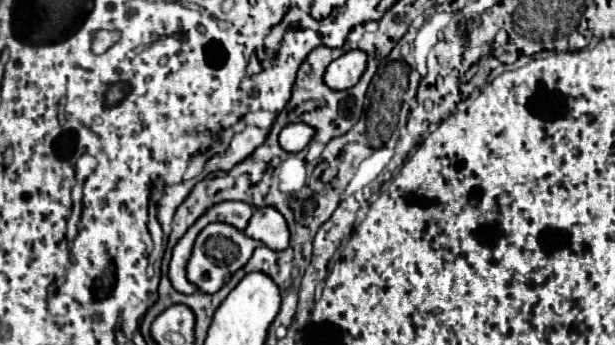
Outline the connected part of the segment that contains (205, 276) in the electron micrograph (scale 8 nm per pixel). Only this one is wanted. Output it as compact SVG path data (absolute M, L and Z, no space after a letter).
M210 223L206 225L194 241L192 257L186 267L186 277L204 293L216 293L224 283L230 281L232 273L236 273L252 255L256 247L254 239L248 239L244 231L228 225L228 223Z

